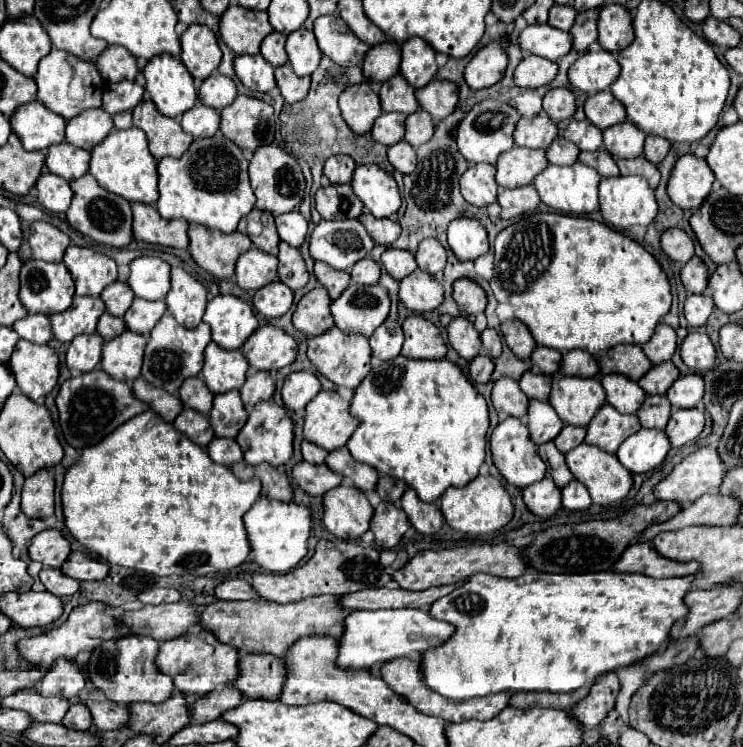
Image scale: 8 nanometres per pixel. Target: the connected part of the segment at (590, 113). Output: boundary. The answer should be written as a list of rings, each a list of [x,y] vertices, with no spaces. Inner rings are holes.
[[[609,89],[587,97],[585,115],[587,115],[587,119],[591,119],[601,129],[607,129],[607,127],[627,119],[623,103],[617,101]]]

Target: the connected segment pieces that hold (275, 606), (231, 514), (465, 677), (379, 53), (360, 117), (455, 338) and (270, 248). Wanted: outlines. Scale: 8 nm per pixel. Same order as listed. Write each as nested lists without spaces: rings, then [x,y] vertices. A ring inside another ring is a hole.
[[[317,595],[305,597],[295,603],[273,603],[267,599],[249,599],[249,601],[213,601],[203,607],[199,615],[199,625],[213,633],[221,643],[237,647],[239,653],[269,653],[281,657],[287,653],[287,647],[299,637],[307,635],[327,635],[339,637],[343,633],[343,617],[351,611],[339,607],[339,597]]]
[[[149,409],[147,413],[137,415],[135,419],[131,419],[131,423],[123,423],[123,427],[119,427],[119,431],[113,431],[111,435],[107,435],[107,439],[103,439],[103,443],[97,443],[95,447],[85,447],[83,449],[81,459],[65,475],[61,501],[63,501],[63,513],[65,513],[67,529],[73,533],[73,537],[81,545],[85,545],[91,553],[99,555],[107,563],[133,567],[133,569],[139,569],[139,571],[145,571],[145,573],[151,573],[151,575],[173,575],[173,573],[183,573],[183,571],[193,573],[193,575],[207,575],[207,573],[233,569],[233,567],[241,565],[247,559],[247,555],[251,551],[251,545],[249,545],[245,525],[243,525],[243,515],[257,501],[259,493],[261,493],[259,479],[251,479],[251,481],[237,479],[229,467],[211,461],[203,447],[199,447],[197,443],[187,439],[185,433],[177,431],[163,417],[159,417],[153,409]]]
[[[525,571],[515,579],[483,573],[473,575],[449,595],[437,599],[429,609],[431,617],[451,623],[455,633],[441,647],[421,653],[423,683],[451,701],[485,697],[491,693],[567,693],[583,685],[591,687],[599,675],[653,655],[669,639],[673,623],[687,615],[683,597],[691,589],[693,579],[693,575],[651,579],[637,573],[615,571],[561,575]]]
[[[395,41],[377,43],[365,55],[363,73],[371,81],[387,81],[395,73],[399,73],[401,65],[401,47]]]
[[[367,81],[347,87],[339,97],[339,107],[343,119],[355,133],[369,133],[375,119],[383,113],[379,95]]]
[[[457,317],[447,325],[447,339],[451,347],[467,361],[481,353],[481,339],[473,323],[465,317]]]
[[[273,219],[269,221],[269,225],[265,225],[263,229],[261,229],[261,233],[259,235],[251,235],[251,239],[253,239],[253,245],[257,247],[257,249],[261,249],[261,251],[265,251],[265,253],[273,253],[273,255],[277,255],[277,245],[279,245],[279,235],[277,235],[277,231],[275,231],[275,223],[273,223]]]

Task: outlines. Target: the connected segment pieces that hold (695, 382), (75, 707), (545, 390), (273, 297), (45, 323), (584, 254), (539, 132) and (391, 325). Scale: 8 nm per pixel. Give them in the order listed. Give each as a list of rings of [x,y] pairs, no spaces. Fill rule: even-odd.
[[[689,373],[679,377],[667,391],[667,397],[675,409],[691,409],[705,395],[705,383],[699,373]]]
[[[71,703],[61,725],[73,731],[87,731],[91,727],[91,713],[87,711],[87,707],[83,707],[83,703]]]
[[[527,371],[519,381],[523,393],[529,399],[539,399],[539,401],[547,401],[549,399],[551,383],[553,383],[553,377],[543,375],[543,373],[535,373],[535,371]]]
[[[273,281],[273,283],[257,289],[253,295],[255,309],[265,317],[285,315],[291,309],[291,303],[293,303],[293,291],[287,285],[283,285],[281,281]]]
[[[27,315],[25,319],[19,319],[13,329],[19,333],[21,339],[27,339],[31,343],[45,345],[53,339],[51,333],[51,321],[47,315]]]
[[[531,213],[503,229],[495,239],[495,275],[489,281],[499,303],[511,303],[515,317],[533,333],[537,345],[557,351],[585,349],[599,355],[619,343],[643,345],[671,309],[671,285],[657,259],[627,235],[585,217]]]
[[[545,113],[535,117],[521,117],[515,127],[515,145],[529,149],[547,149],[557,137],[559,129],[553,119],[547,119]]]
[[[387,319],[385,323],[381,323],[377,327],[377,331],[369,337],[369,341],[371,341],[373,357],[377,357],[381,361],[395,359],[401,353],[401,347],[403,347],[401,323],[393,321],[393,319]]]

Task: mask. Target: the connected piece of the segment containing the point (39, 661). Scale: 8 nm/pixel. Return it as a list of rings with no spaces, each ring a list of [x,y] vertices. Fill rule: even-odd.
[[[87,603],[87,605],[75,607],[69,613],[67,621],[63,621],[59,627],[53,627],[51,631],[41,633],[37,637],[29,637],[29,639],[17,641],[19,657],[25,659],[33,667],[39,667],[39,669],[47,671],[47,667],[51,667],[51,663],[55,663],[55,659],[59,659],[59,657],[73,659],[81,651],[93,651],[103,639],[115,637],[117,619],[105,615],[105,607],[107,605],[103,605],[103,603]]]

